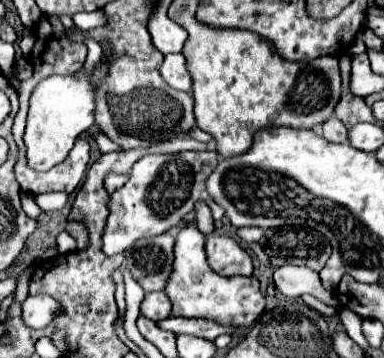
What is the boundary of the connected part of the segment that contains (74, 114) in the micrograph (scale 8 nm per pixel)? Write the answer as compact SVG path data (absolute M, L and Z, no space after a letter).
M101 62L85 78L77 78L77 74L49 76L37 84L29 100L29 116L23 136L27 146L27 166L31 170L51 170L53 166L61 164L71 152L77 136L95 124L93 120L95 88L91 86L93 84L91 78L101 80L105 76L105 70L107 64Z

